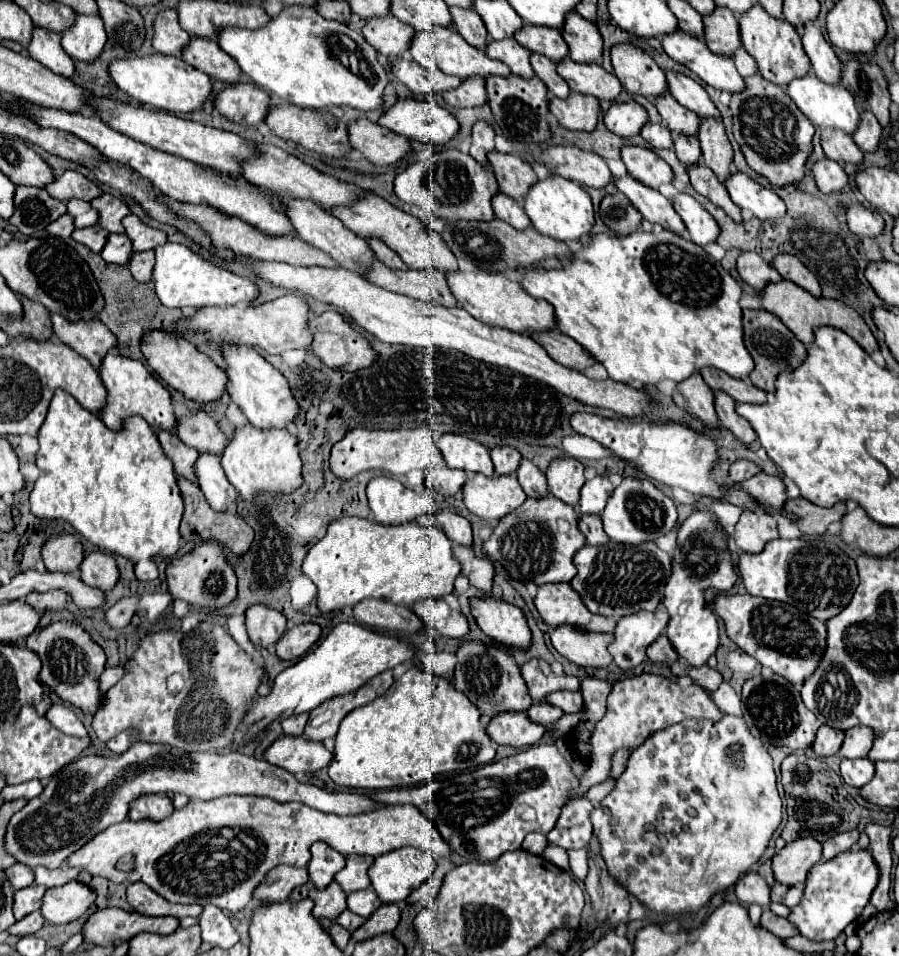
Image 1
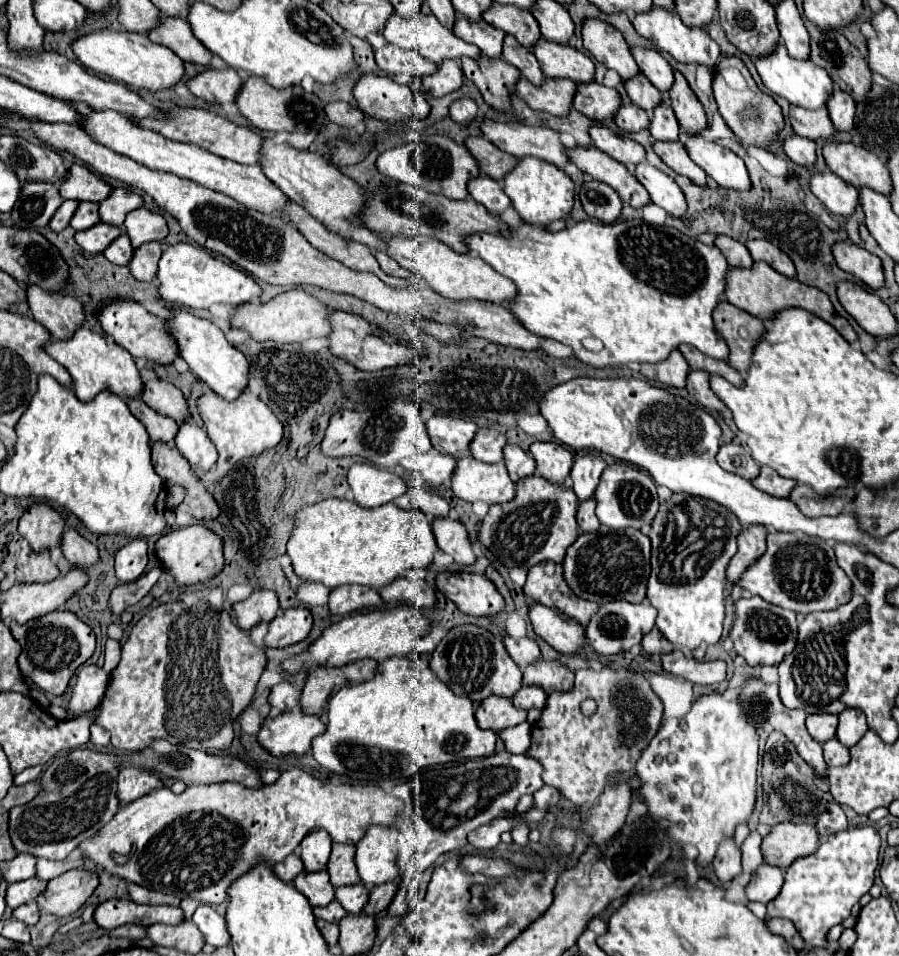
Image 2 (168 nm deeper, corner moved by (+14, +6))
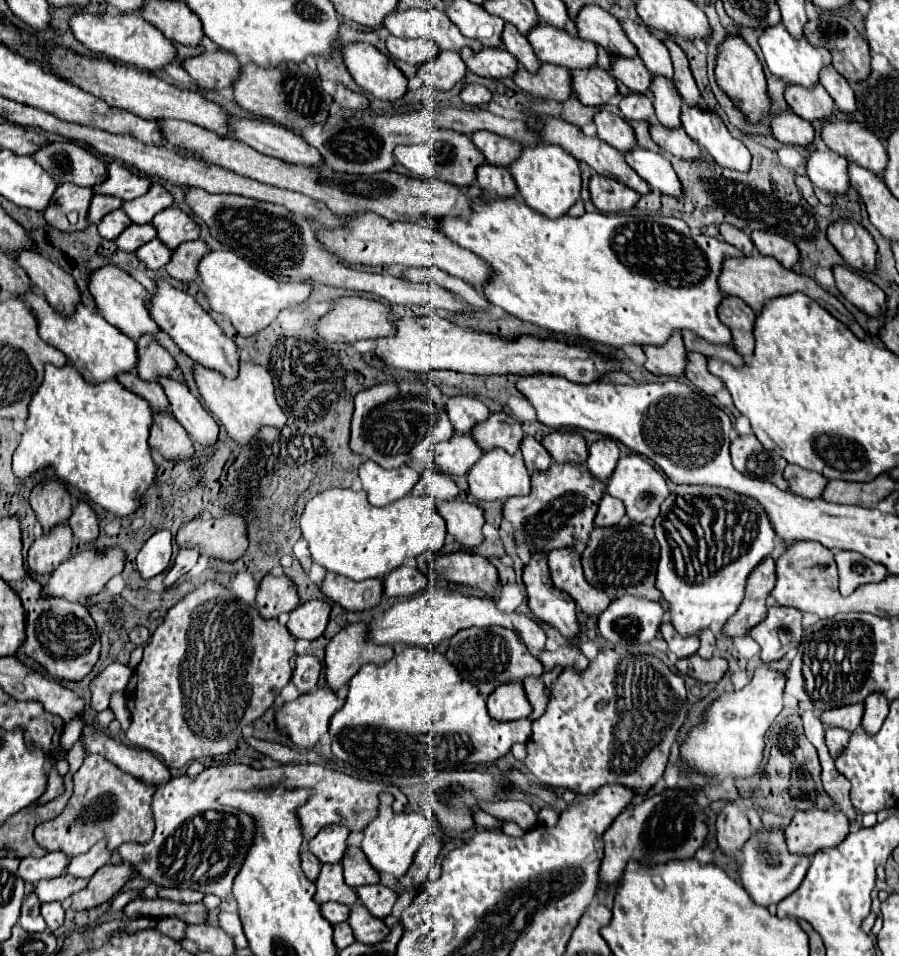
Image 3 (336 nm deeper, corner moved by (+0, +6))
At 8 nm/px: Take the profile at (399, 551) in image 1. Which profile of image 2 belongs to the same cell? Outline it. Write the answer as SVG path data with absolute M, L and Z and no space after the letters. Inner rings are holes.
M323 499L313 505L305 505L295 513L291 539L287 543L287 555L293 561L293 569L299 577L319 581L329 589L339 585L369 585L373 589L381 589L391 583L395 577L405 575L411 567L427 567L433 563L433 555L437 551L437 543L431 531L431 521L421 513L421 509L413 507L409 511L399 509L395 503L385 503L375 509L359 507L349 499Z

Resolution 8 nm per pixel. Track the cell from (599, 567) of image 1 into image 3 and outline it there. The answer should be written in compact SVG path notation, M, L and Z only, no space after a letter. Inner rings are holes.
M627 517L613 527L595 527L591 539L581 555L585 579L595 587L609 593L611 599L621 595L635 595L649 601L659 601L661 593L655 587L655 569L659 565L659 543L653 527L633 523Z

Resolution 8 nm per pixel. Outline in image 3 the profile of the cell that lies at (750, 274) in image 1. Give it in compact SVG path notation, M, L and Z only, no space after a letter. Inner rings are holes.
M723 223L723 225L719 225L719 231L721 231L723 239L725 239L729 245L741 249L745 255L751 255L751 253L753 253L753 241L751 241L751 237L745 235L741 229L735 229L733 225Z

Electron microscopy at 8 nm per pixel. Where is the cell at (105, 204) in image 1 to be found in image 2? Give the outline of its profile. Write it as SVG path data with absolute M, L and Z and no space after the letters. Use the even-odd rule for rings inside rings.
M115 189L105 201L99 203L99 215L103 223L121 227L125 215L143 205L143 197L131 189Z

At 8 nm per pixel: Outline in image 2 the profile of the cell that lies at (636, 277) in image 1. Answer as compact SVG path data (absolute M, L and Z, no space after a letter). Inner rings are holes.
M585 219L585 221L575 221L571 223L569 227L553 233L553 231L547 231L545 227L537 227L537 225L529 225L529 223L523 223L519 225L517 229L515 227L509 227L511 233L509 237L507 235L501 235L501 233L473 233L473 235L467 235L463 237L463 243L467 245L467 249L471 253L477 253L483 261L487 261L497 273L509 277L515 287L517 287L517 293L513 299L509 299L507 303L507 309L515 315L515 319L525 325L525 329L529 329L531 333L537 333L541 337L551 337L551 339L557 339L561 341L563 345L569 345L575 353L575 357L583 363L589 363L593 367L607 367L607 365L627 365L631 361L637 361L637 363L655 363L655 361L663 361L665 357L669 357L669 353L673 349L677 349L681 343L687 343L687 345L693 345L697 347L701 353L709 355L709 357L715 357L715 359L727 359L729 351L727 351L727 343L723 341L723 337L717 333L715 325L713 325L713 319L711 319L711 313L713 309L717 307L717 303L721 301L721 295L723 295L723 279L725 279L725 273L727 273L727 259L723 257L723 253L715 247L715 245L703 245L701 241L695 241L691 237L687 237L685 233L681 233L679 229L673 229L673 227L667 227L667 225L651 225L651 223L645 223L643 219L617 219L613 223L597 223L597 221L591 221L591 219Z

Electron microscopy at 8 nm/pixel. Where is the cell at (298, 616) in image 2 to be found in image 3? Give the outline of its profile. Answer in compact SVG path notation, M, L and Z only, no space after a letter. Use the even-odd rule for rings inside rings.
M307 601L289 613L287 629L295 639L315 641L327 627L331 605L327 601Z

